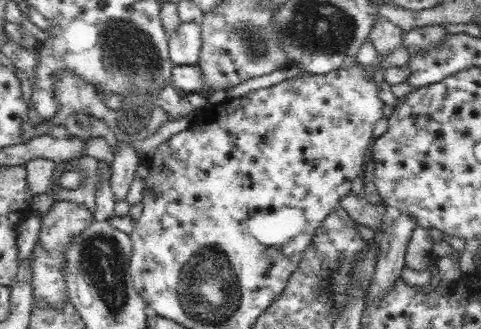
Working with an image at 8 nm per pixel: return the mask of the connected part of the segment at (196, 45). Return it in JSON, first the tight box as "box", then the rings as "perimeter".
{"box":[169,23,202,65],"perimeter":[[[186,23],[169,39],[169,56],[175,65],[194,65],[199,63],[202,49],[201,25]]]}

